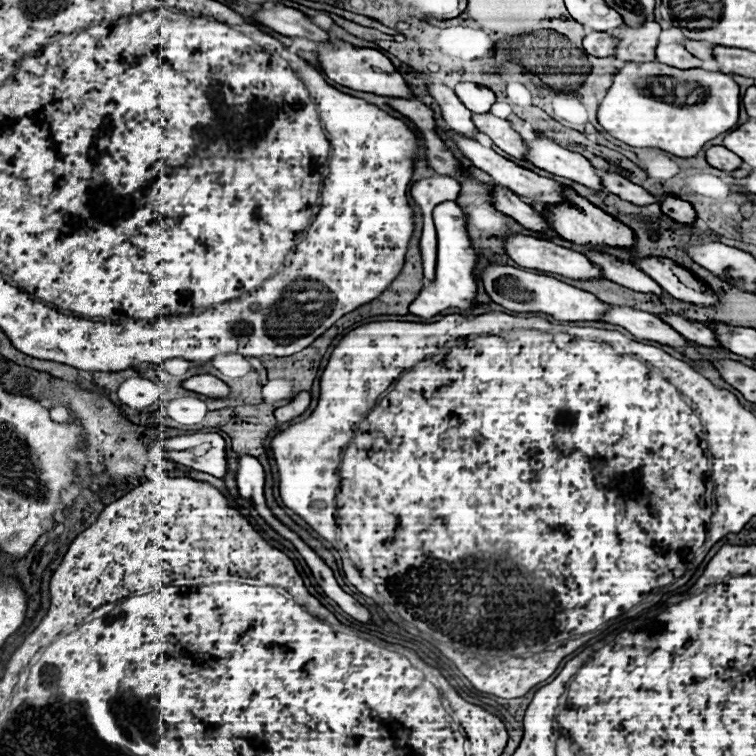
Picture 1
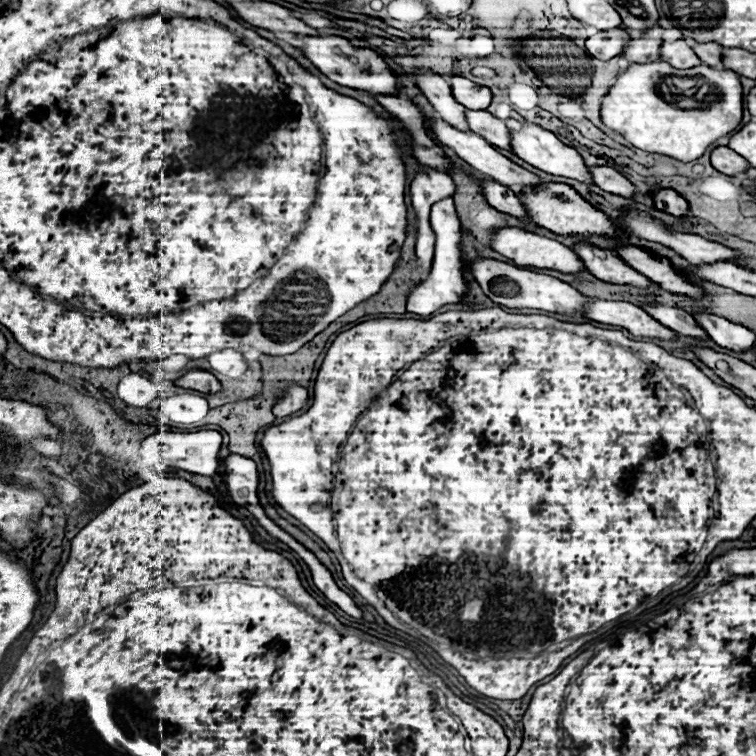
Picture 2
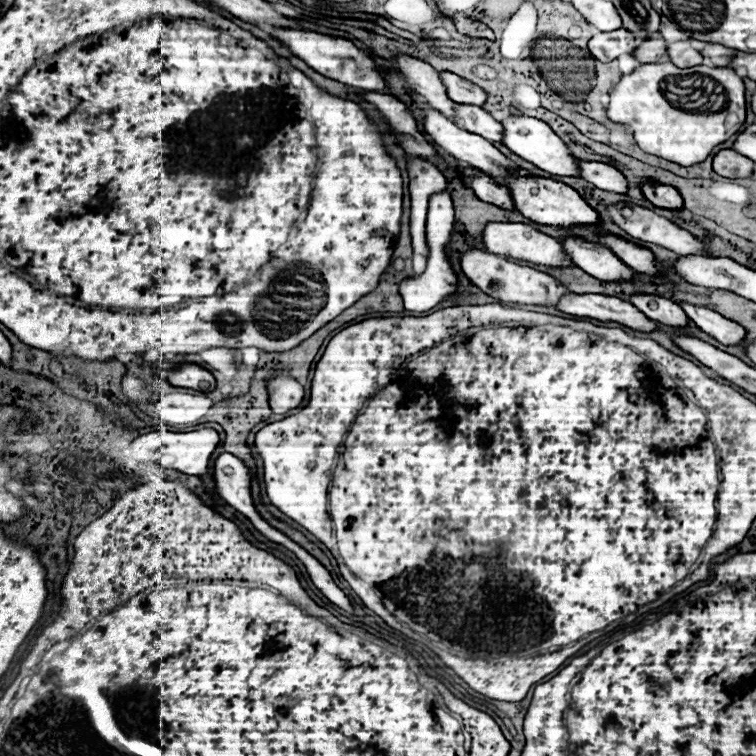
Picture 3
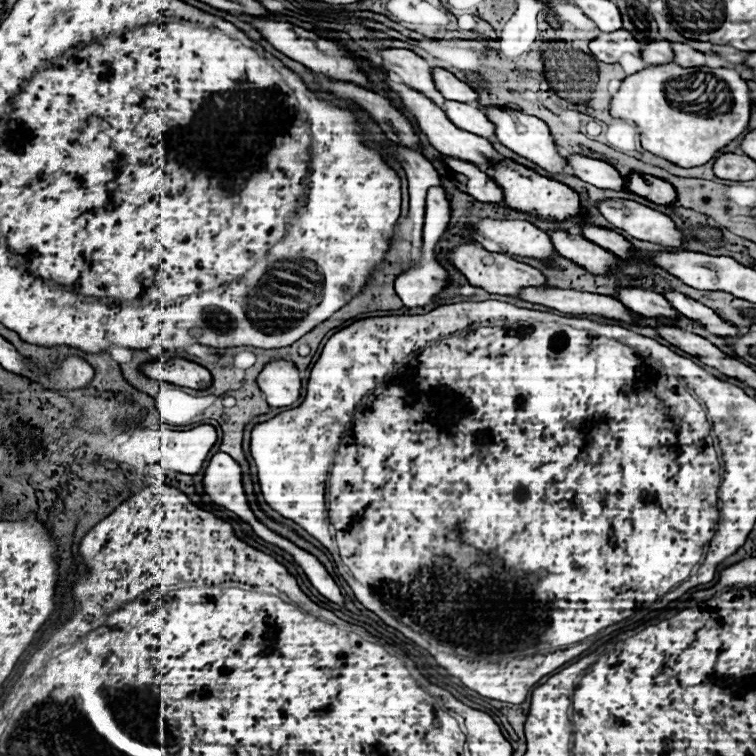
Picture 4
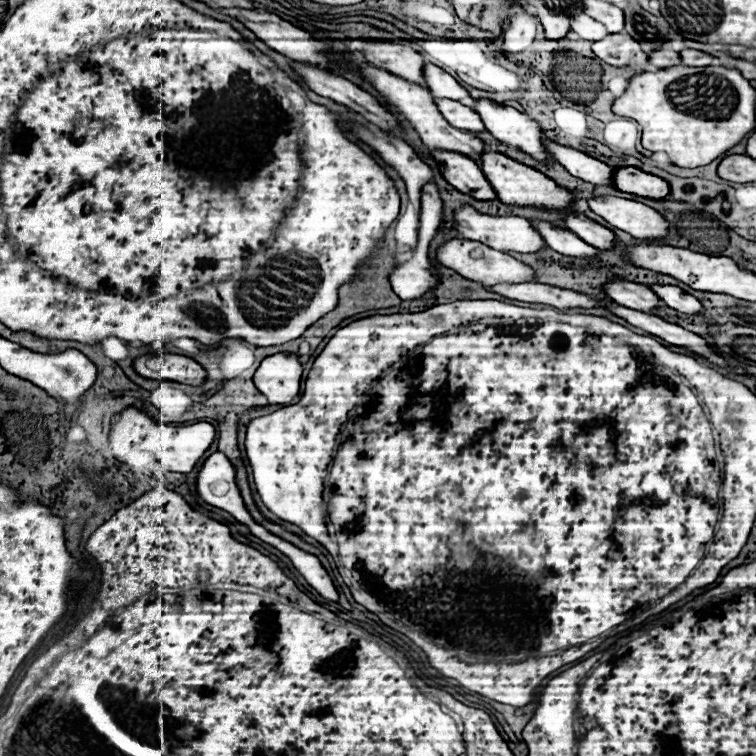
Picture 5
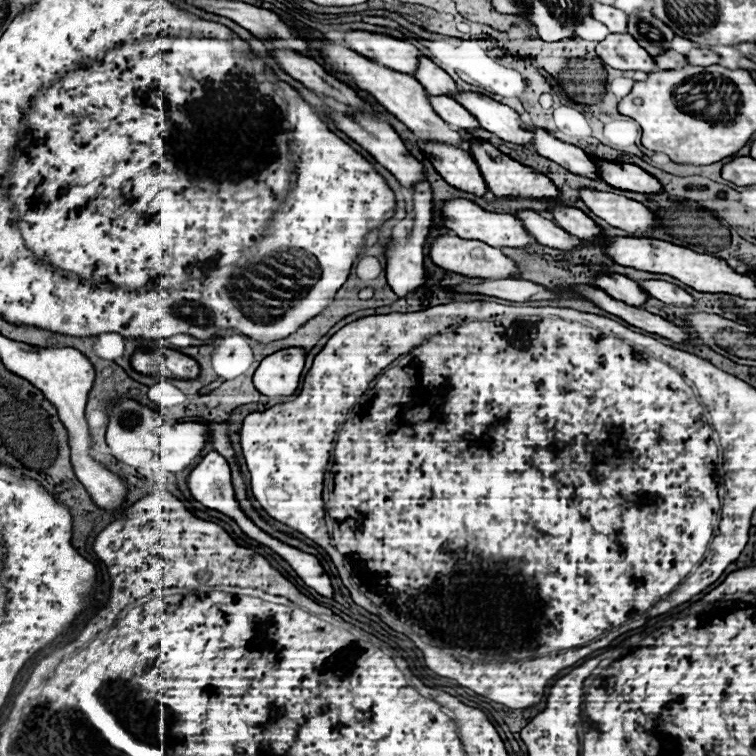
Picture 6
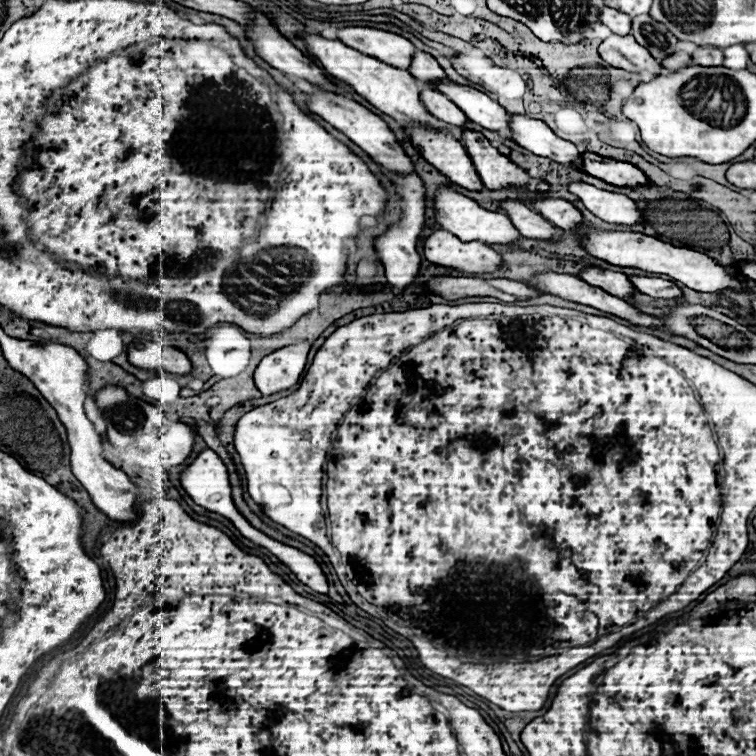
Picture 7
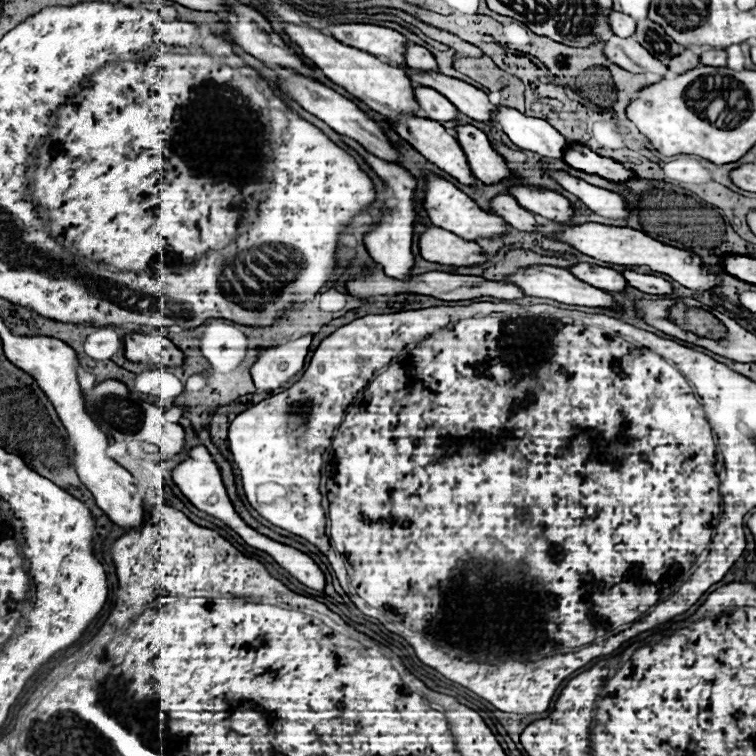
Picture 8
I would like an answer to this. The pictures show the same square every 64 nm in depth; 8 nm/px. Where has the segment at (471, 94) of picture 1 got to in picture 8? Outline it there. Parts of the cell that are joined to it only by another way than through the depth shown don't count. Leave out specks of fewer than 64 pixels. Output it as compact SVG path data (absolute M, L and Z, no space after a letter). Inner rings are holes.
M408 44L406 48L406 66L412 72L440 72L434 56L416 44Z

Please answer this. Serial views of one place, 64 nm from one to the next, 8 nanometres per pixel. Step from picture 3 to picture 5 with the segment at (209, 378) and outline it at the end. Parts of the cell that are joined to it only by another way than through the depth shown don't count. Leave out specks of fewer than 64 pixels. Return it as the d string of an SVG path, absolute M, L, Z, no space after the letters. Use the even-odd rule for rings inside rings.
M146 354L136 358L134 368L140 376L146 376L150 380L170 380L188 386L202 386L208 376L208 372L198 362L178 354Z

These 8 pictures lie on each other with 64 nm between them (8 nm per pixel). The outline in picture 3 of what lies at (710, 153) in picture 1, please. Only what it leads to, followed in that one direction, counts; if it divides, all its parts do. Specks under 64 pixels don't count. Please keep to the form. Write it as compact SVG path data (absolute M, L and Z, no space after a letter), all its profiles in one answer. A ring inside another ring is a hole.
M720 150L714 156L714 172L724 178L748 178L754 170L754 162L746 160L734 150Z

